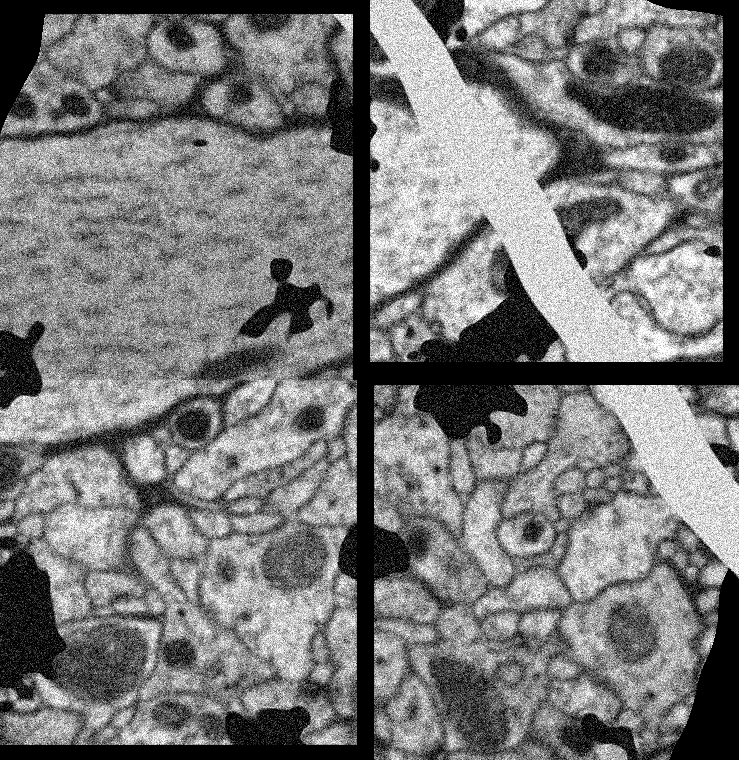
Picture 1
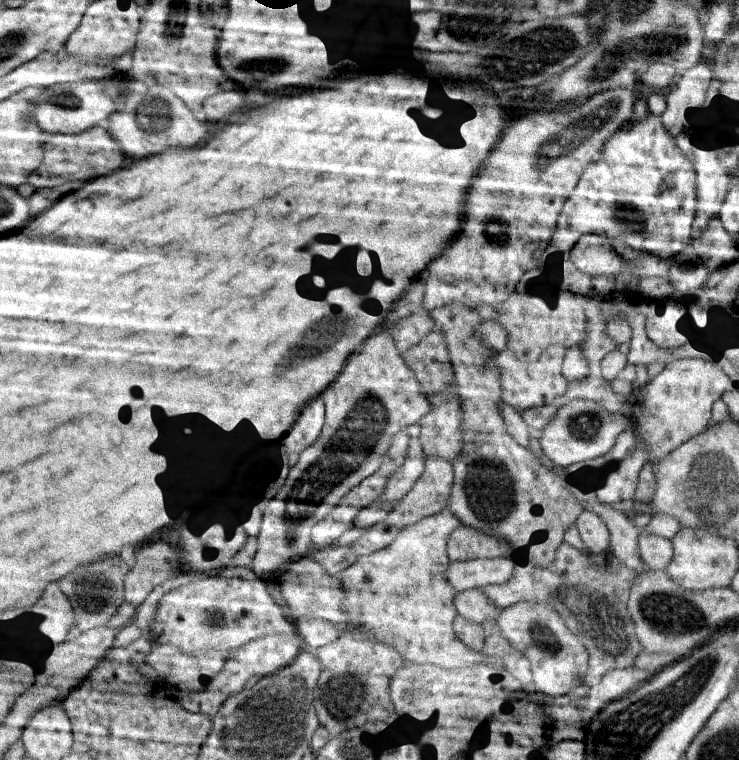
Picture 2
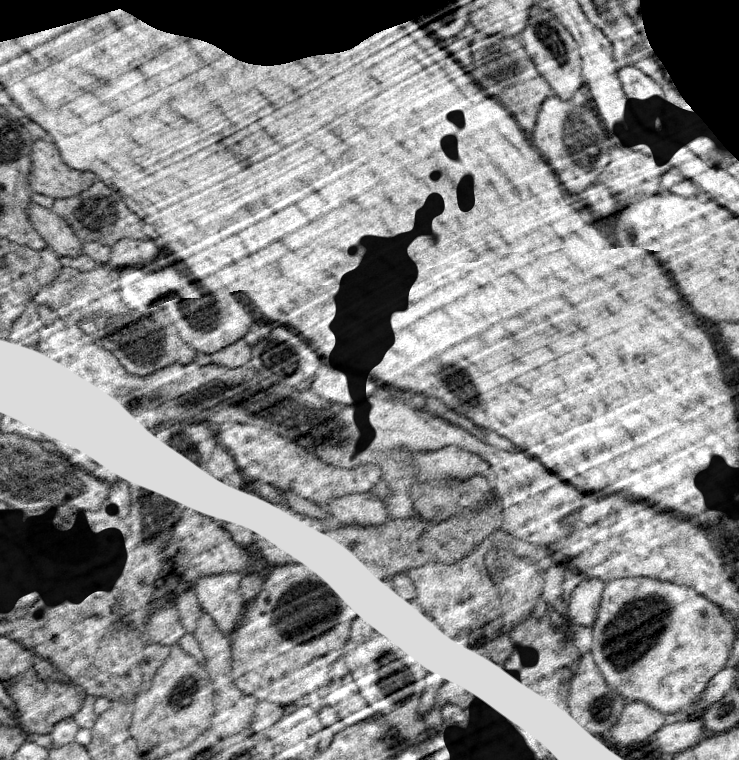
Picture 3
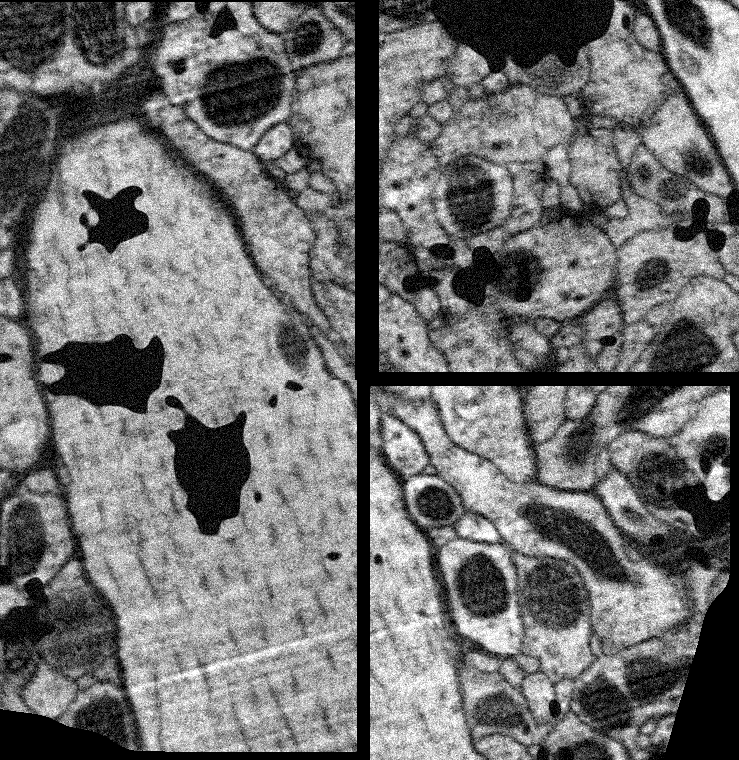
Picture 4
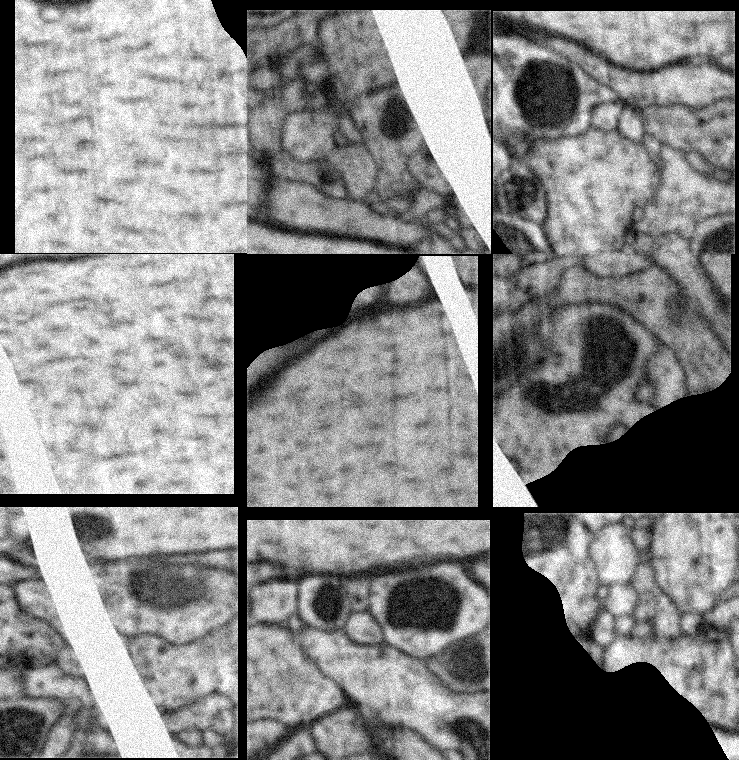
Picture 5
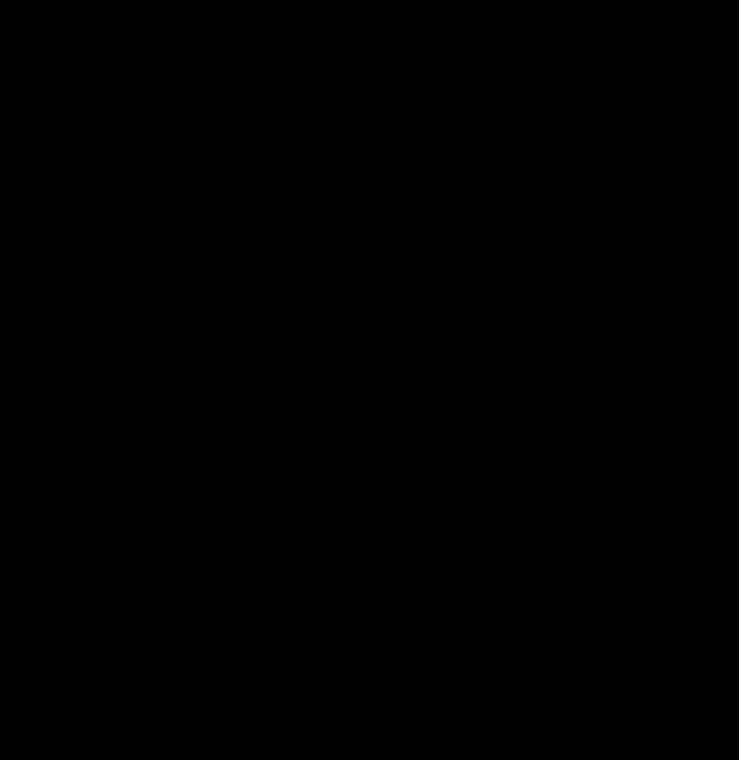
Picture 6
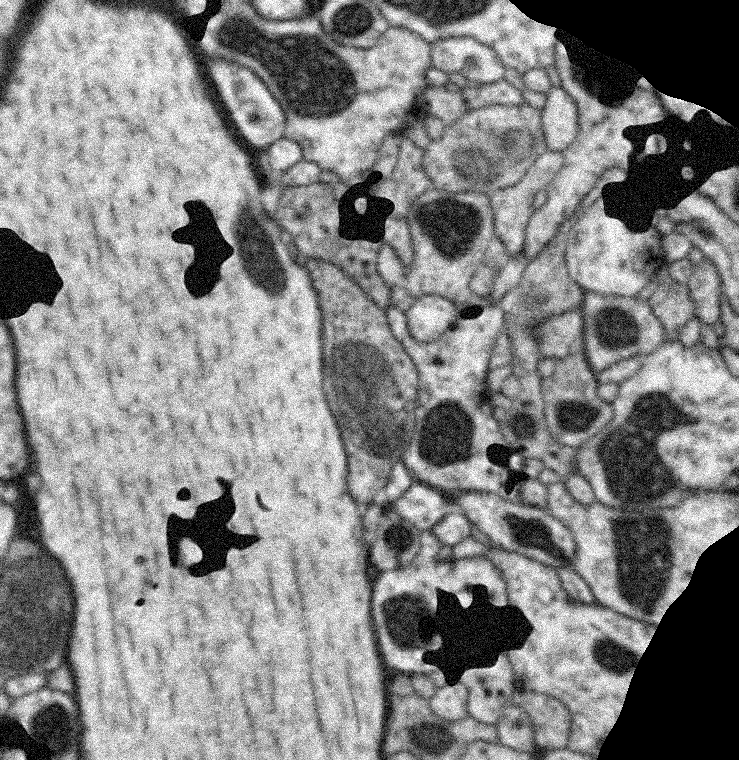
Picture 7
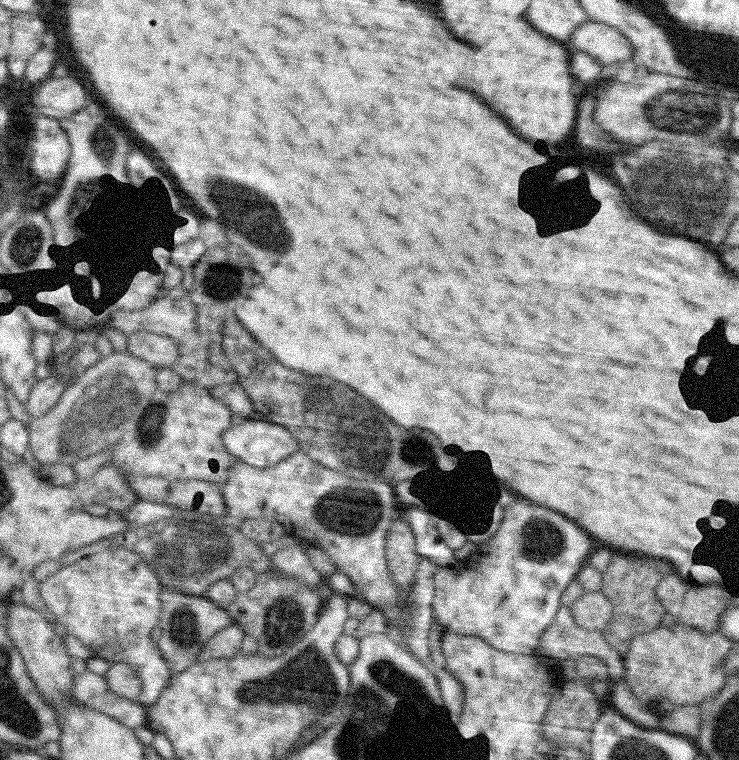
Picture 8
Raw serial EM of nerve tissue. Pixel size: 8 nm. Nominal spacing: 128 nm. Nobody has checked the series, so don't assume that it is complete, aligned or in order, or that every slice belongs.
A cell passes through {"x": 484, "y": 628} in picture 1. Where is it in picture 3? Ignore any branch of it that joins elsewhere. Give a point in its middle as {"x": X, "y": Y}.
{"x": 293, "y": 736}

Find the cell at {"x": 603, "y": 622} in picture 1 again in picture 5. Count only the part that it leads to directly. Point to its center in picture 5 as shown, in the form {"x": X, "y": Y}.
{"x": 654, "y": 604}

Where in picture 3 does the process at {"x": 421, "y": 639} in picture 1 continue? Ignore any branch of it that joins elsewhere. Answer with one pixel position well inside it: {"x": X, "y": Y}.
{"x": 218, "y": 595}

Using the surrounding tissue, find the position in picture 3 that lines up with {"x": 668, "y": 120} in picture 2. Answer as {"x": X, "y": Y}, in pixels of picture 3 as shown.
{"x": 730, "y": 652}

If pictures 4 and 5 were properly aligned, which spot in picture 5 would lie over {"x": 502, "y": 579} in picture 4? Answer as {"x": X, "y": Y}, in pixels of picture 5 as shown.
{"x": 425, "y": 628}

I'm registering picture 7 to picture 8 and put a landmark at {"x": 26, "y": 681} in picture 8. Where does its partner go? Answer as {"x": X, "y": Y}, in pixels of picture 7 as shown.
{"x": 724, "y": 196}

